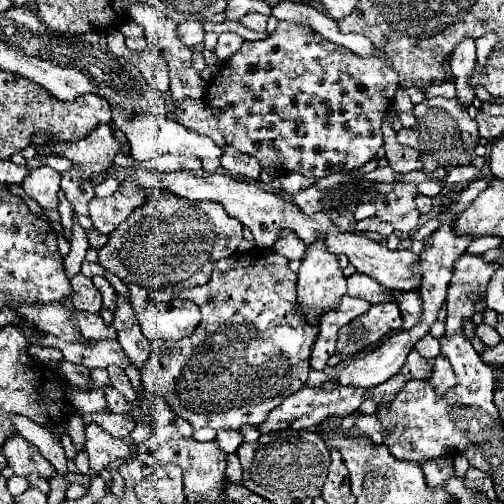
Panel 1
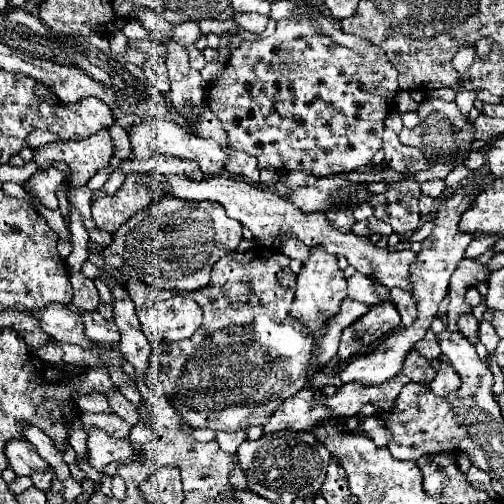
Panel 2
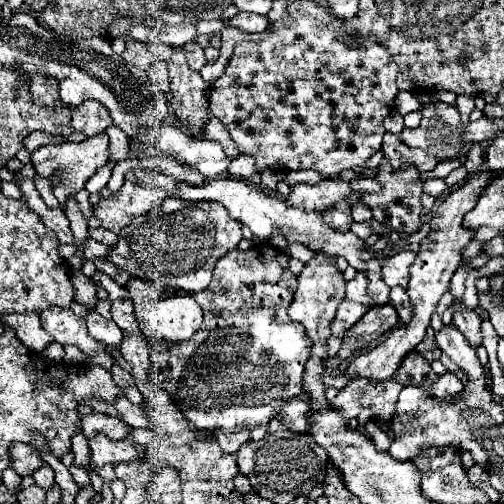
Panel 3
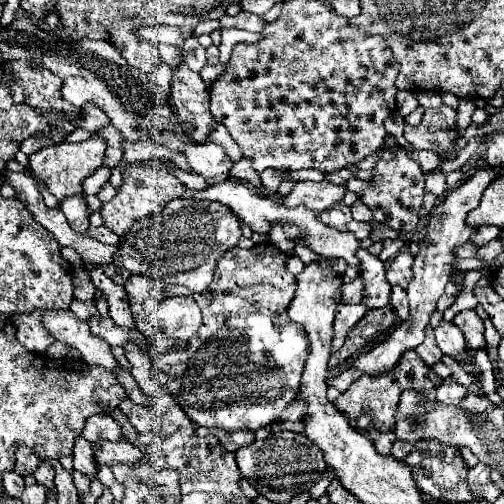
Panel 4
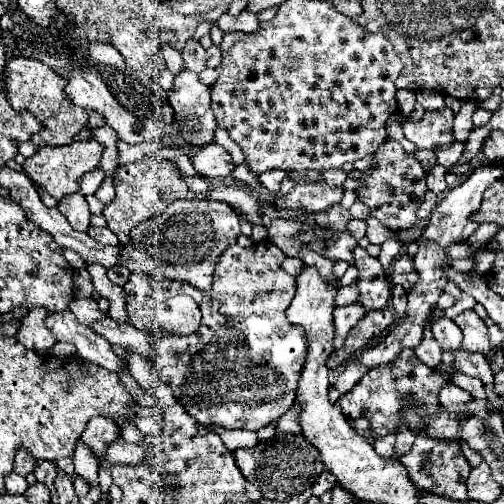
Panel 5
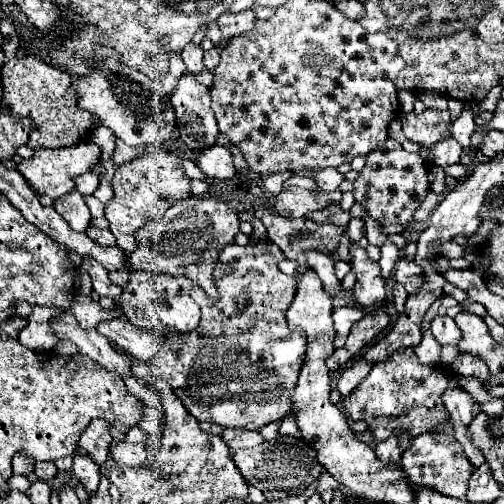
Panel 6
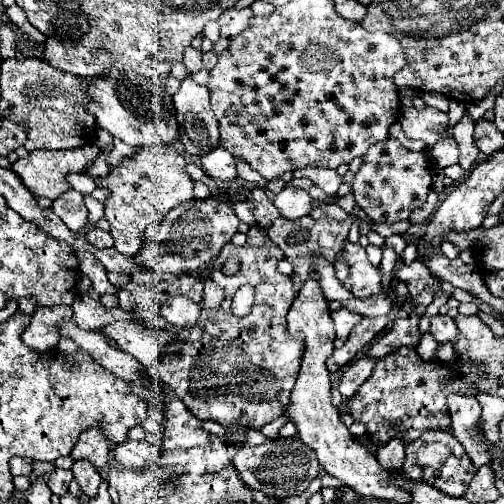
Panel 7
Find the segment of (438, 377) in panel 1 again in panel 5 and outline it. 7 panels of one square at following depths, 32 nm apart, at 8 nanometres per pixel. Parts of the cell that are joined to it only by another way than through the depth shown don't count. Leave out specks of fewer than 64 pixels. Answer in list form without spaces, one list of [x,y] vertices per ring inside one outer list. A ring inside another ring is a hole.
[[[448,384],[444,390],[440,390],[440,404],[444,408],[450,408],[452,412],[456,412],[458,416],[462,416],[462,420],[466,420],[468,414],[468,406],[466,402],[470,400],[470,394],[462,388],[458,388],[456,384]]]

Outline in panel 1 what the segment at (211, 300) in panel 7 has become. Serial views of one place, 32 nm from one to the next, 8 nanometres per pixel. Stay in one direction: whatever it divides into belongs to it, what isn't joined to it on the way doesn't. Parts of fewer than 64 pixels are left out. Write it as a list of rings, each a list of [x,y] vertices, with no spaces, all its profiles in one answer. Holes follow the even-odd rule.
[[[154,192],[150,194],[150,204],[138,208],[128,216],[120,228],[116,228],[108,236],[108,244],[98,250],[100,264],[108,274],[118,276],[124,284],[138,284],[142,288],[154,288],[170,294],[178,294],[188,288],[204,286],[210,280],[210,272],[214,264],[236,252],[238,244],[242,242],[242,224],[236,218],[230,218],[224,208],[216,202],[192,202],[170,192]]]

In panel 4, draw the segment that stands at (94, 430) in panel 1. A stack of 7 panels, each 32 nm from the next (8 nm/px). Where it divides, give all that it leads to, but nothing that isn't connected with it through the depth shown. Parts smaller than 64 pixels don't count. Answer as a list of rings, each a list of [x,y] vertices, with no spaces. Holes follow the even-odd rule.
[[[120,438],[116,442],[108,442],[108,440],[100,440],[100,448],[94,448],[96,454],[96,464],[138,464],[144,454],[138,446],[134,446],[132,442]]]

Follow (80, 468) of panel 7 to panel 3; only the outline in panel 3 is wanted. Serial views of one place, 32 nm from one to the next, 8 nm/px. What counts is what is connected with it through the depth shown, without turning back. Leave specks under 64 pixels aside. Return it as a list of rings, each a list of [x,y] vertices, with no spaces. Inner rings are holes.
[[[78,432],[72,438],[72,452],[74,452],[74,466],[76,468],[92,470],[92,466],[90,466],[90,446],[88,446],[88,440],[82,432]]]

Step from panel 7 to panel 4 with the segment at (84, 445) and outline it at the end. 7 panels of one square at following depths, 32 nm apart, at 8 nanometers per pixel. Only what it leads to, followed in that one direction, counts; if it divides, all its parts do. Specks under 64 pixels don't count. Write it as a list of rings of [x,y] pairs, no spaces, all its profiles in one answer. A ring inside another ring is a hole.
[[[90,416],[86,420],[82,438],[88,440],[92,446],[98,444],[98,440],[110,440],[116,442],[122,438],[122,426],[112,418],[112,416]]]

